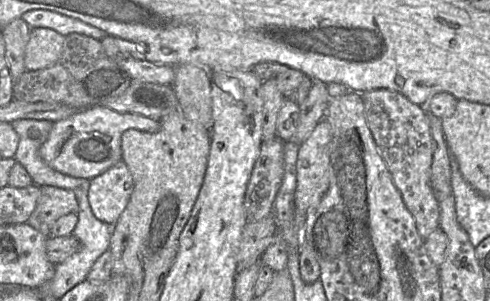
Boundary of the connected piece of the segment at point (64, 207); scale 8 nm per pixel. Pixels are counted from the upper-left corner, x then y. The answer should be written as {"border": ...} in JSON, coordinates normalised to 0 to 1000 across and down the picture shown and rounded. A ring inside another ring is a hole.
{"border":[[[84,618],[73,688],[55,744],[92,784],[102,784],[108,741],[139,708],[159,708],[161,681],[149,635],[108,618]]]}

